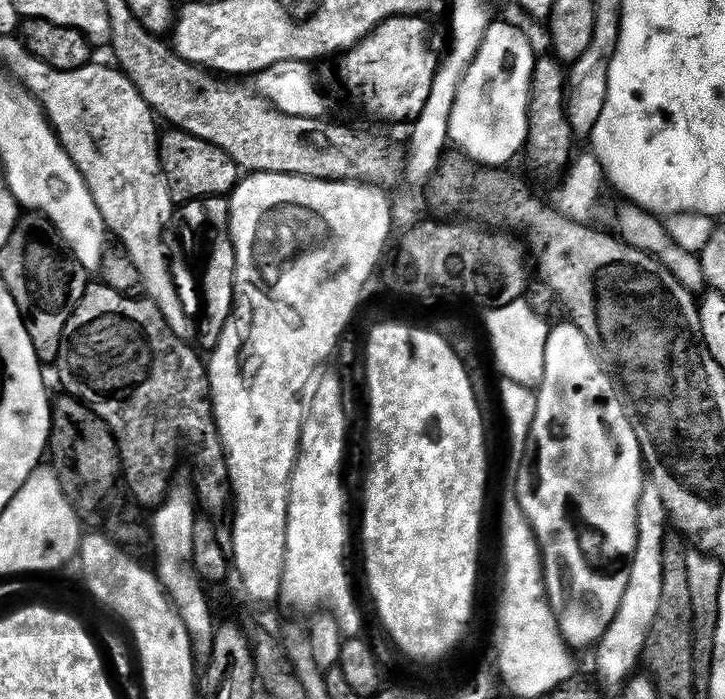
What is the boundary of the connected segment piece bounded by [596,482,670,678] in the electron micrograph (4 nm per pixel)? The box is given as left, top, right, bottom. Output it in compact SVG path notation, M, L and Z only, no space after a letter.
M650 482L645 483L642 498L638 502L638 542L628 569L626 594L612 625L598 641L600 653L596 660L600 663L601 672L608 678L620 675L628 678L637 671L650 629L661 615L664 601L664 532L669 524L670 517L662 502L662 494L658 494L658 490Z

